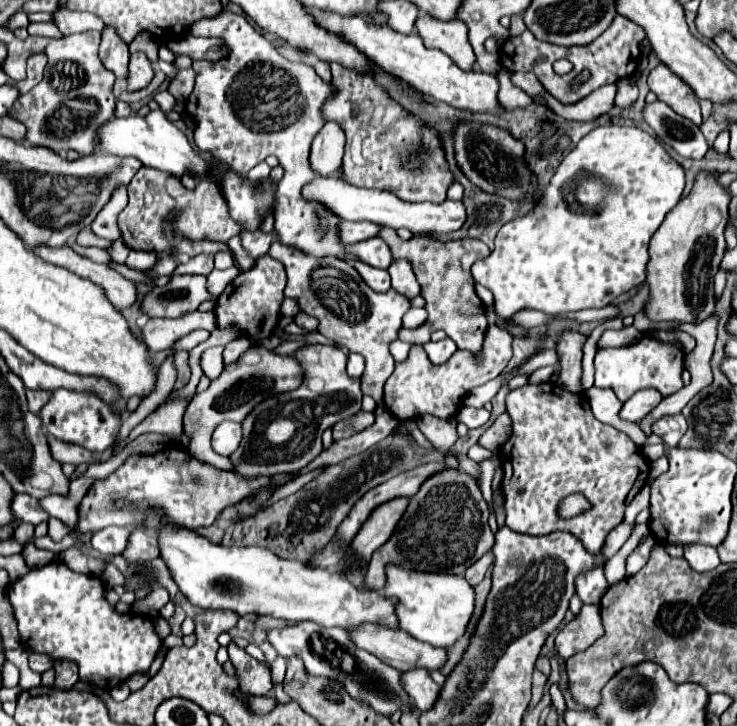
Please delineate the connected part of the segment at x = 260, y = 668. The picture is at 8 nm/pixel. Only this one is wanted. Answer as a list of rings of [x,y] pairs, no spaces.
[[[230,641],[228,645],[228,653],[230,653],[230,661],[236,667],[238,681],[242,683],[242,691],[246,691],[248,695],[266,695],[272,689],[270,669],[264,663],[250,657],[234,641]]]

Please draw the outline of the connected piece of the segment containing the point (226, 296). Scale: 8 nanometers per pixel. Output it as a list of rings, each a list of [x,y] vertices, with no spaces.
[[[264,255],[262,259],[258,259],[254,263],[254,267],[250,271],[242,271],[228,289],[232,291],[224,291],[220,297],[218,297],[218,303],[216,303],[216,325],[220,329],[234,329],[240,335],[248,337],[256,343],[262,343],[266,341],[268,337],[272,337],[276,325],[278,325],[278,319],[280,319],[280,307],[282,307],[282,301],[284,301],[284,291],[286,287],[286,273],[284,273],[284,267],[276,261],[276,259],[270,259],[270,255]]]

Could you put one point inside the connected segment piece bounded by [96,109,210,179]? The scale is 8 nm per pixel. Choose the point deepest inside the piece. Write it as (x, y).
(158, 143)

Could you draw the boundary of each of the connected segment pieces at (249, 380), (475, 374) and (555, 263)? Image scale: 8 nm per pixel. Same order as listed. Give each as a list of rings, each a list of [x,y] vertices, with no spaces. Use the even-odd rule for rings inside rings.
[[[262,345],[250,347],[236,363],[224,367],[220,377],[216,377],[206,391],[194,395],[184,415],[184,431],[194,431],[194,443],[190,443],[190,449],[196,451],[196,459],[222,471],[234,471],[234,463],[230,459],[214,455],[210,447],[210,427],[216,427],[226,419],[242,423],[246,415],[270,395],[280,395],[298,389],[302,385],[302,377],[304,371],[298,359],[294,359],[292,355],[278,355]]]
[[[496,327],[487,328],[482,345],[482,353],[474,355],[470,351],[456,351],[444,365],[432,365],[422,347],[412,347],[406,363],[398,363],[392,377],[384,387],[384,405],[400,419],[412,419],[420,415],[436,415],[440,419],[450,419],[458,413],[464,397],[478,385],[496,379],[512,359],[512,339],[498,331]]]
[[[606,125],[606,127],[596,127],[594,131],[590,131],[584,139],[580,139],[574,149],[564,157],[564,161],[560,163],[560,167],[556,169],[556,175],[552,177],[550,185],[544,189],[542,199],[538,201],[538,205],[520,217],[514,217],[510,223],[506,223],[502,227],[502,231],[498,231],[496,235],[496,247],[494,251],[486,257],[478,261],[478,269],[472,269],[474,281],[488,287],[494,293],[494,311],[496,311],[496,327],[510,333],[512,337],[528,337],[528,329],[518,327],[512,323],[512,317],[522,311],[522,309],[536,309],[548,315],[556,315],[562,311],[580,311],[580,309],[592,309],[592,307],[606,307],[610,305],[618,295],[630,291],[632,287],[638,287],[640,283],[646,281],[646,263],[648,263],[648,243],[650,237],[656,233],[656,229],[660,227],[660,223],[664,221],[666,213],[672,211],[678,201],[682,199],[682,191],[684,191],[686,179],[684,179],[684,169],[680,167],[678,161],[674,161],[666,149],[662,147],[662,143],[648,135],[642,129],[636,127],[620,127],[620,125]]]

